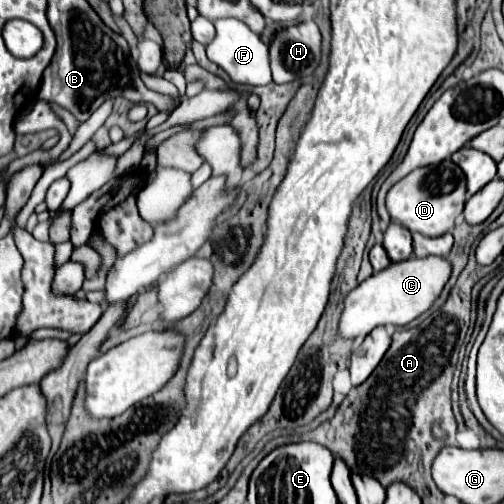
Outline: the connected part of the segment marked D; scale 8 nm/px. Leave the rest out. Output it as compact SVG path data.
M446 158L440 164L416 168L406 178L396 182L386 194L386 208L392 222L402 224L410 232L424 236L440 236L454 228L456 218L462 214L466 202L466 182L464 172Z

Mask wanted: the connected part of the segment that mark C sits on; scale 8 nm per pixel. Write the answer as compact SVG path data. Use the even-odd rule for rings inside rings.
M412 256L408 258L408 262L390 264L384 272L374 272L344 298L344 310L338 320L338 336L342 340L360 340L376 326L406 326L432 306L448 278L450 264L446 258Z

